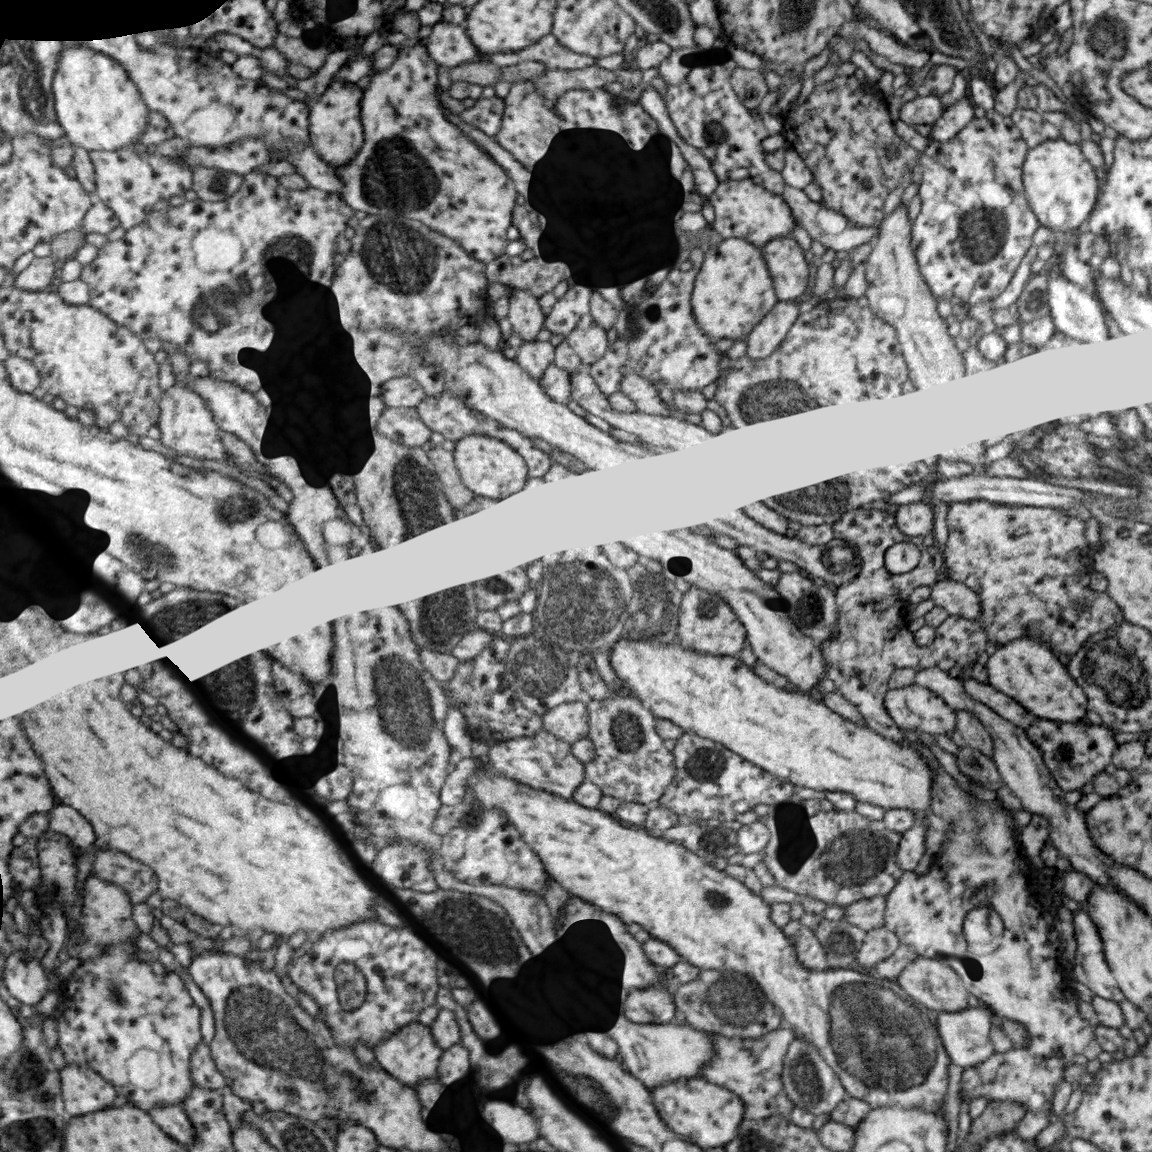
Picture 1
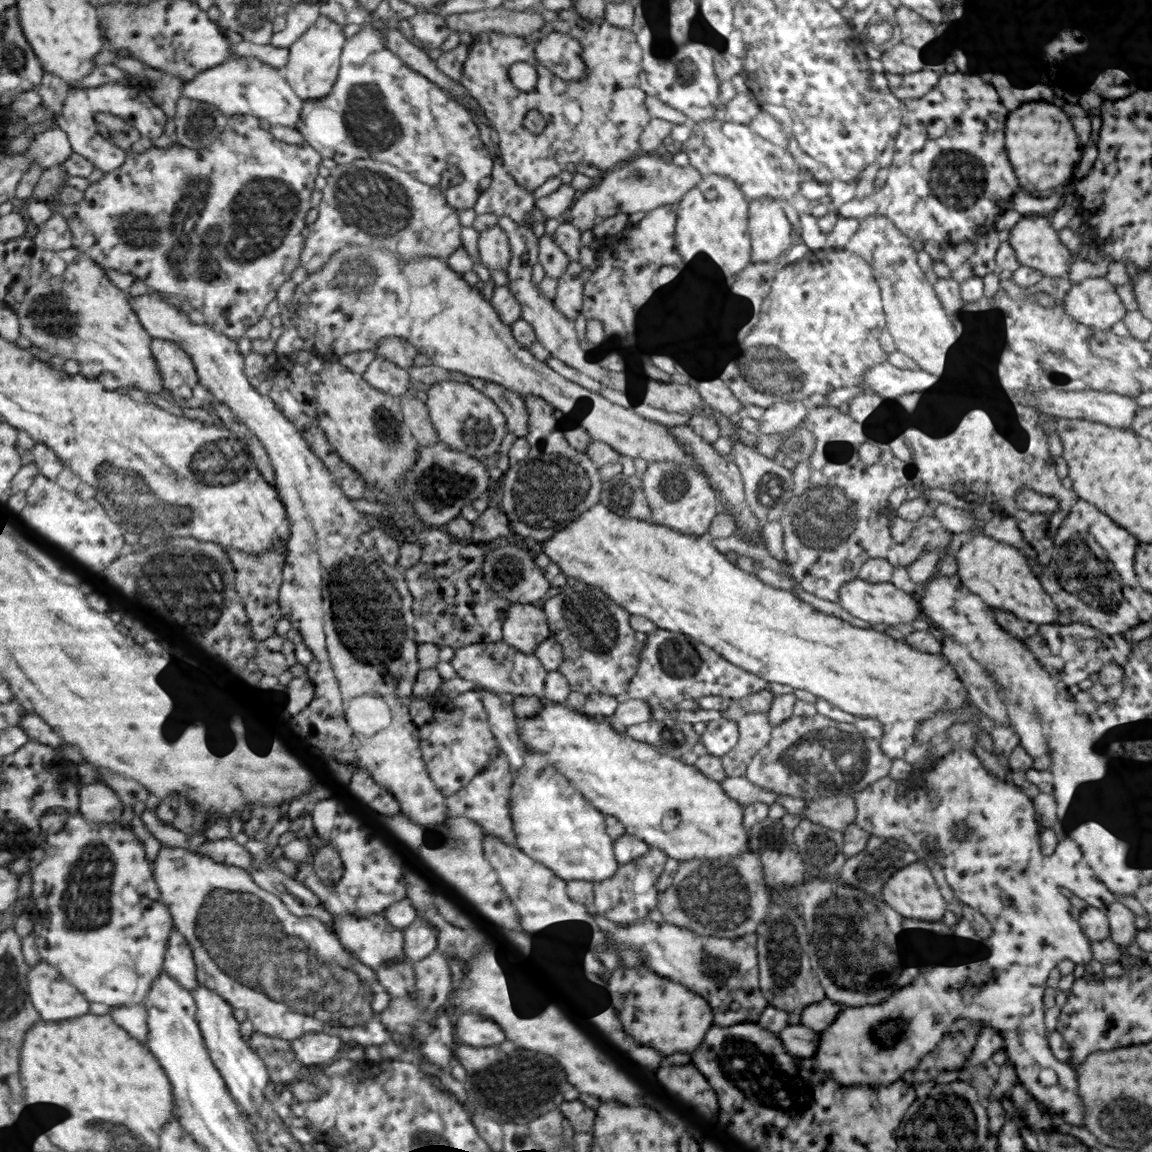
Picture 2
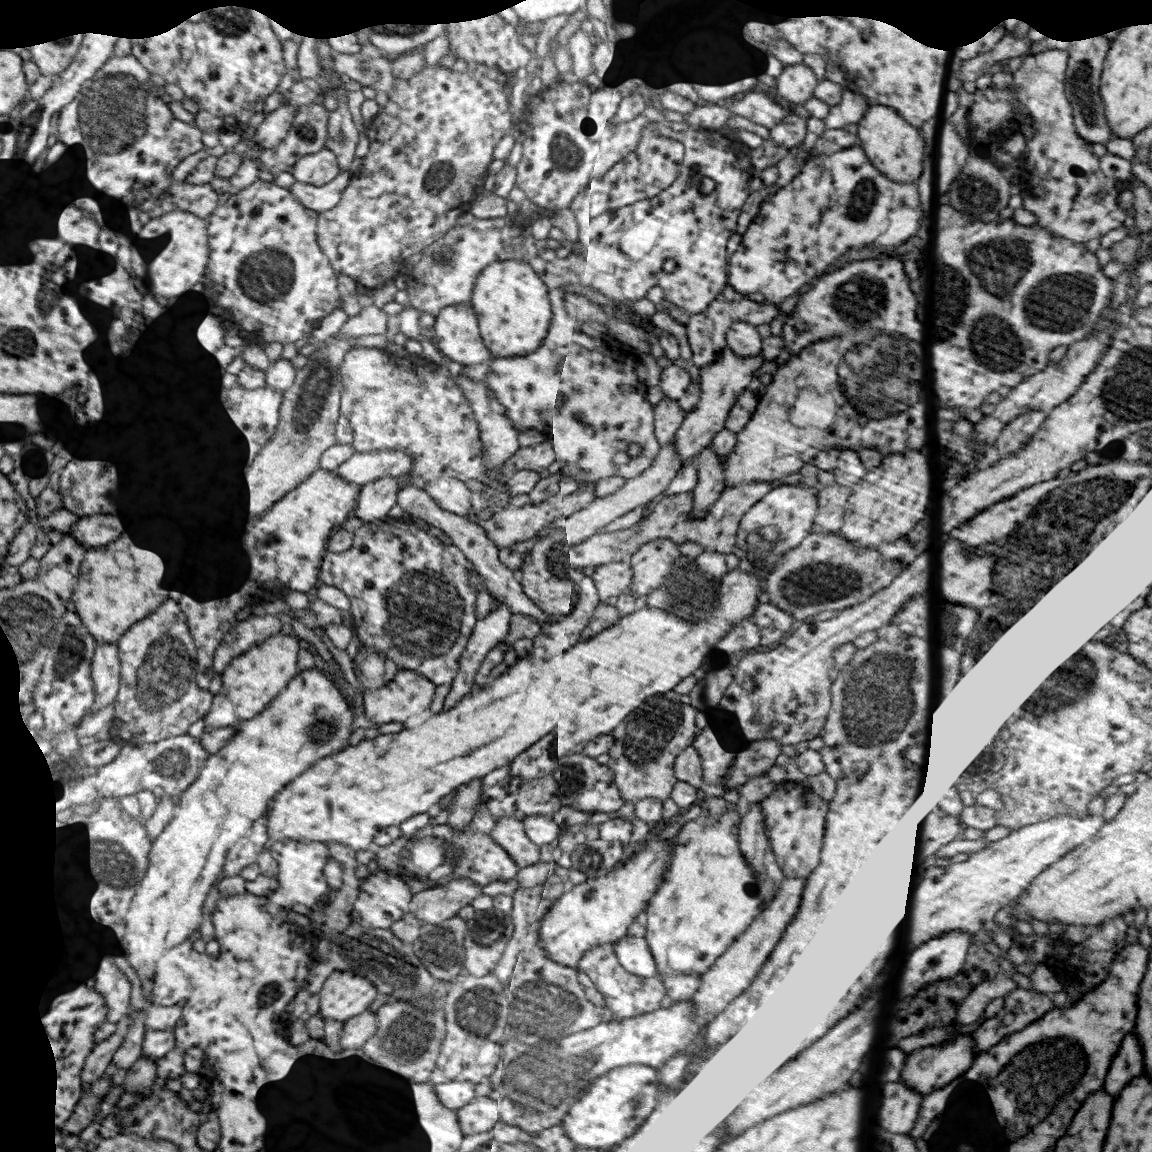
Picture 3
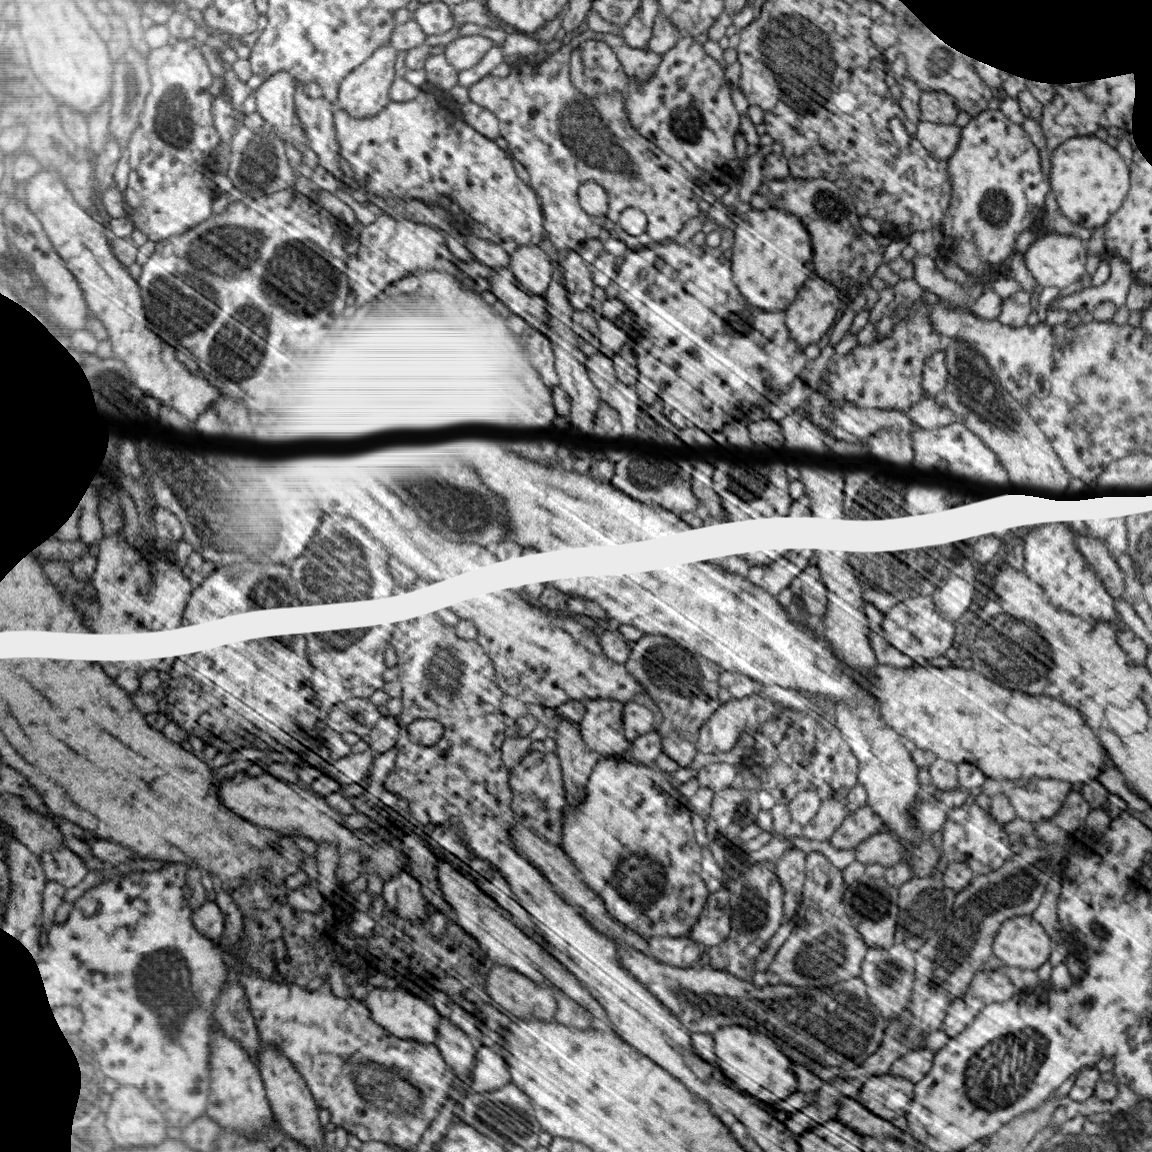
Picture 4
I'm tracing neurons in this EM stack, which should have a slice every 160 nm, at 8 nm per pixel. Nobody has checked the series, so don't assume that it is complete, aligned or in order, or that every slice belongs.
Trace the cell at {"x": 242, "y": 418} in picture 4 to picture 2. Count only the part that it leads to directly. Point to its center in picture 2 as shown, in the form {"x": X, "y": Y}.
{"x": 178, "y": 369}

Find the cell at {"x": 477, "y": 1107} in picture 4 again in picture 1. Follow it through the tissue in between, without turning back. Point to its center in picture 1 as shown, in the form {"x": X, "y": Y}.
{"x": 454, "y": 1069}

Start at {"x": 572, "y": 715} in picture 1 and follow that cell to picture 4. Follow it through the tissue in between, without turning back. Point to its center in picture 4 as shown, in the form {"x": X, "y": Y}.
{"x": 603, "y": 729}

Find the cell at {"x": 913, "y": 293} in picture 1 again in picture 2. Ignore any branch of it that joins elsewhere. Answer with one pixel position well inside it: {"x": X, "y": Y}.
{"x": 921, "y": 329}

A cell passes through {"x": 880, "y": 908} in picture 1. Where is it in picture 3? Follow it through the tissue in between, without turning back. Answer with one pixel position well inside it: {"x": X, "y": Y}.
{"x": 435, "y": 906}

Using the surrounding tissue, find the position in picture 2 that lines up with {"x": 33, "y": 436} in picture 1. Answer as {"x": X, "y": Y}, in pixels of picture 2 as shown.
{"x": 21, "y": 382}

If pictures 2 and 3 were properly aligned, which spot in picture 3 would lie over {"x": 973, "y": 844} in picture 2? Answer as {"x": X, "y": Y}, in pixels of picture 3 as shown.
{"x": 290, "y": 947}

